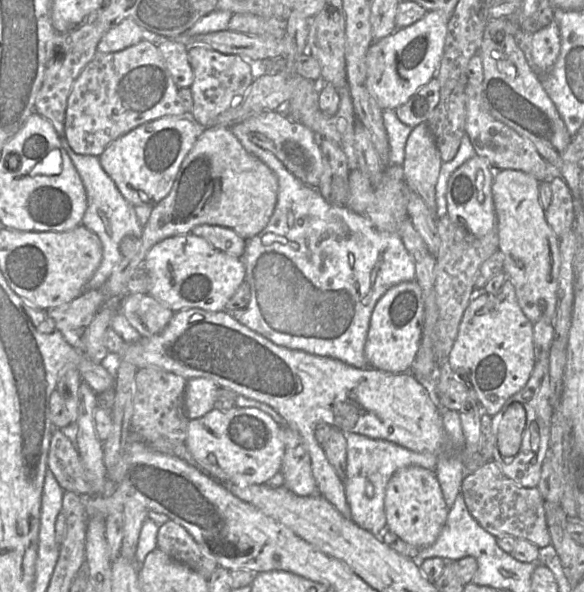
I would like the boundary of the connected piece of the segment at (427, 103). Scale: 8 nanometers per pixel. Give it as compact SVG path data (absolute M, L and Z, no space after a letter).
M434 77L421 87L405 104L399 106L395 113L407 126L415 128L426 123L439 103L440 82Z

